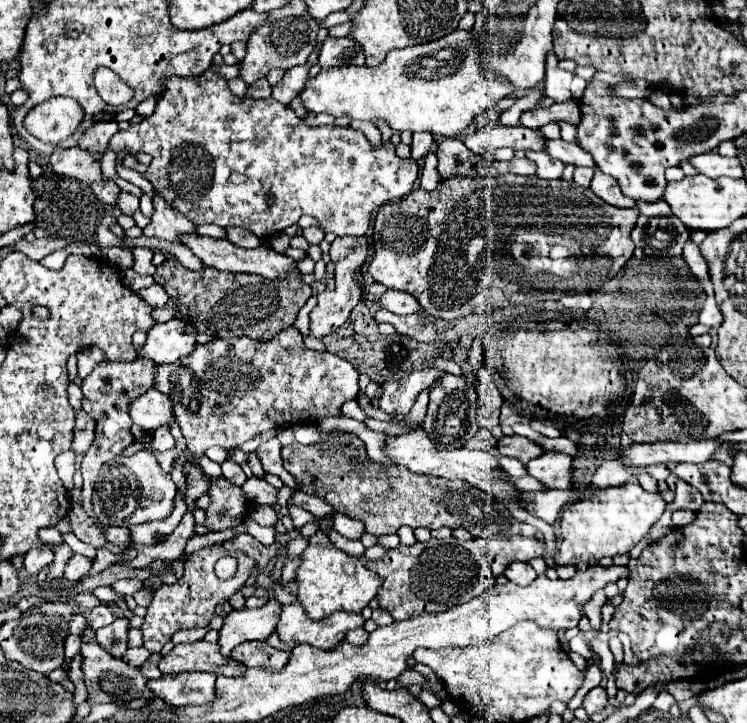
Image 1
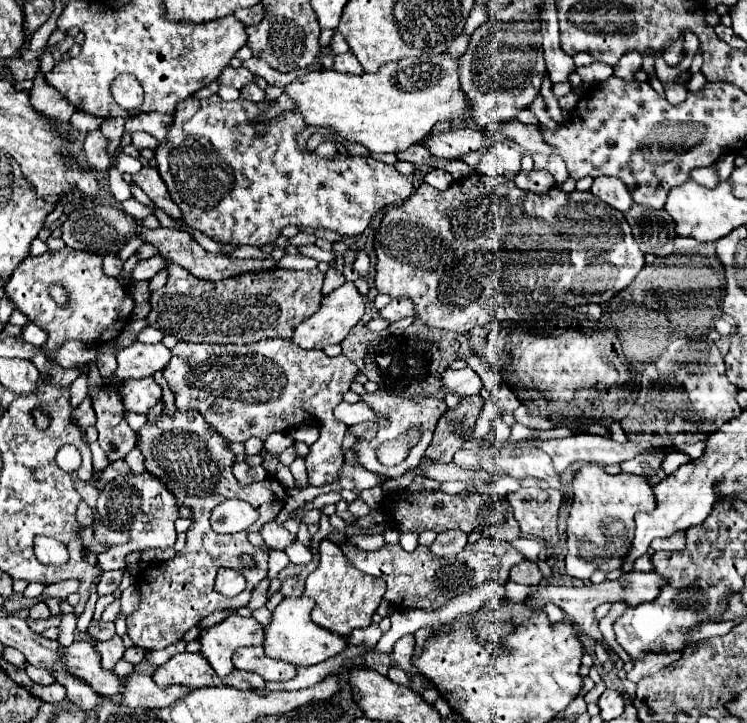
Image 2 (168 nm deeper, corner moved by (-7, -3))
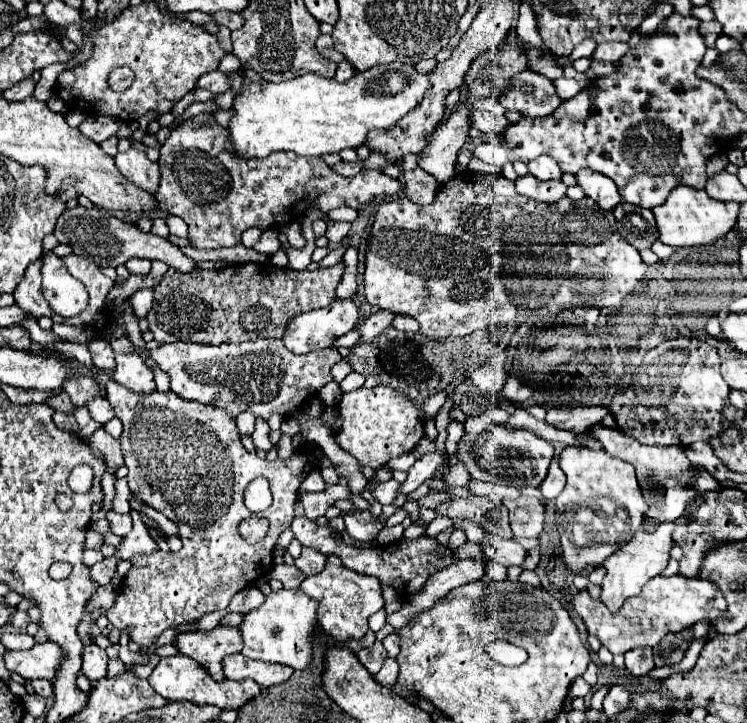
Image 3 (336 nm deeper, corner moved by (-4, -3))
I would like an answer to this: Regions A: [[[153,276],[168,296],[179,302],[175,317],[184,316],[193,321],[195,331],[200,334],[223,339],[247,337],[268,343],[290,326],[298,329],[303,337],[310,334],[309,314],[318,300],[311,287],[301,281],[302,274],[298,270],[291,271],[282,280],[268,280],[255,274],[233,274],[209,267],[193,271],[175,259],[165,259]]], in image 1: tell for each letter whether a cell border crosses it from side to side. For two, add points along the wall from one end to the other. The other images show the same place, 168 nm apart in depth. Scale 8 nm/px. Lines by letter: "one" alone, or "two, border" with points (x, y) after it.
A: two, border (313, 295), (297, 311), (292, 323), (293, 325)

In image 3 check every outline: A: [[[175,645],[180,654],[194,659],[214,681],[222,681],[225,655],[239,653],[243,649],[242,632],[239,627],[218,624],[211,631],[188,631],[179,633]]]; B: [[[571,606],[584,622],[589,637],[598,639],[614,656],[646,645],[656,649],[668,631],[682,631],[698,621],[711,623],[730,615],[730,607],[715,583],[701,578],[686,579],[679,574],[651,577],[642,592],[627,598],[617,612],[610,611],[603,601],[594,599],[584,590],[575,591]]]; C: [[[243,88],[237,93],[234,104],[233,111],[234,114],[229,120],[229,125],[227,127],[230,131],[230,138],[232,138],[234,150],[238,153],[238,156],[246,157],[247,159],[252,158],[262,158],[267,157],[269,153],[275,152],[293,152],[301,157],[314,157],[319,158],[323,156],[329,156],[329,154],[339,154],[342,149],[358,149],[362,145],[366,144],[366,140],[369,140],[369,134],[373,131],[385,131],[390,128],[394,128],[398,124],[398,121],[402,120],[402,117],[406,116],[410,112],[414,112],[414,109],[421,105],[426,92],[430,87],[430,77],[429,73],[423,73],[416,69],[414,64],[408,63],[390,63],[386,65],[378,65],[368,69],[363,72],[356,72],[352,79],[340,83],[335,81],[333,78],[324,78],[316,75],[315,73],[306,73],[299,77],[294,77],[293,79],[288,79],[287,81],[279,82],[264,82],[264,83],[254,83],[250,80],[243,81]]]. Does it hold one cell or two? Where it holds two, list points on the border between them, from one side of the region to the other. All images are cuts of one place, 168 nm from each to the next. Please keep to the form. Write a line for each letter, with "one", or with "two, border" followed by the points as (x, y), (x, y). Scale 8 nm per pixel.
A: one
B: one
C: one

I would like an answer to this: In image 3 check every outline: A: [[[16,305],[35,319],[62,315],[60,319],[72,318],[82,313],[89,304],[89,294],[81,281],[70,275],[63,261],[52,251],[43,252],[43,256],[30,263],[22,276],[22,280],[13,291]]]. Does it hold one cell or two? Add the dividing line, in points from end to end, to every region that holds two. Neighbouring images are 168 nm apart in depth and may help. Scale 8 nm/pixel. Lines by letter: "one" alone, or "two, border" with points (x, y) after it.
A: two, border (43, 256), (40, 271), (40, 292), (54, 315)

